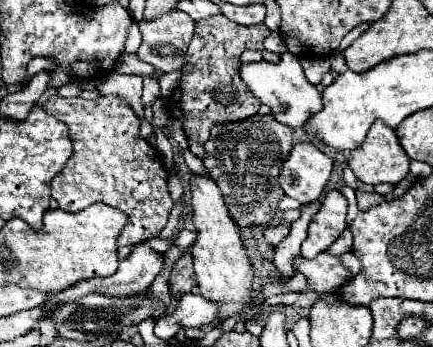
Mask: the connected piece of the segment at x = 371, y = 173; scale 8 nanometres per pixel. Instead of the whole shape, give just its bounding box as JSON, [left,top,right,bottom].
[346,120,410,184]

